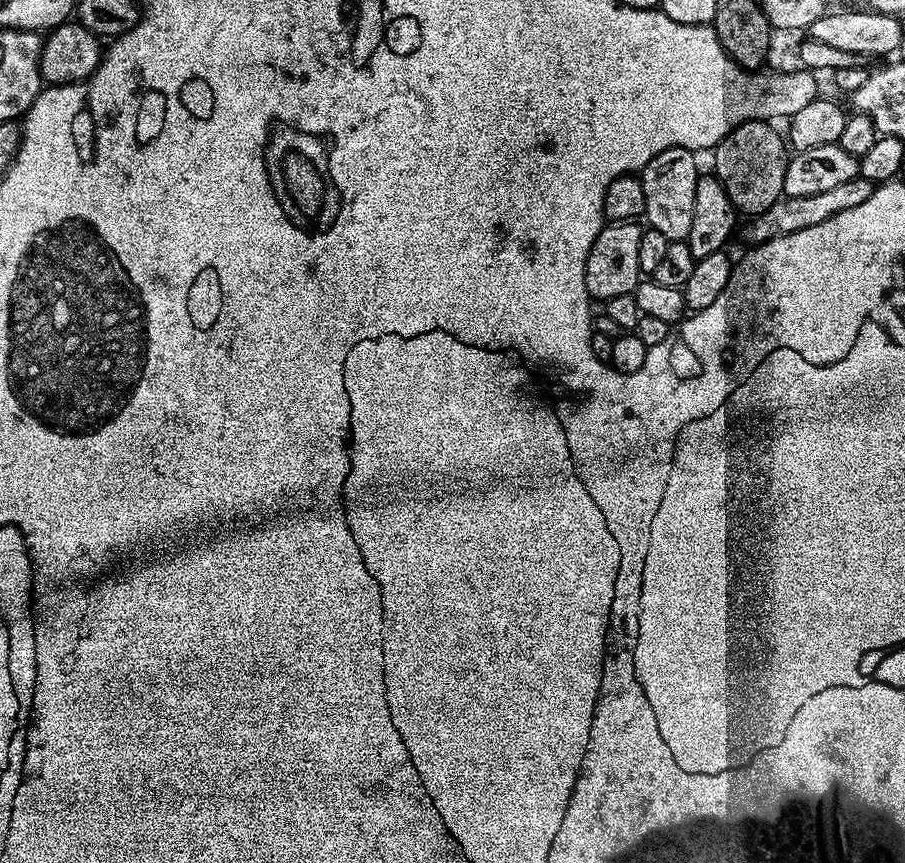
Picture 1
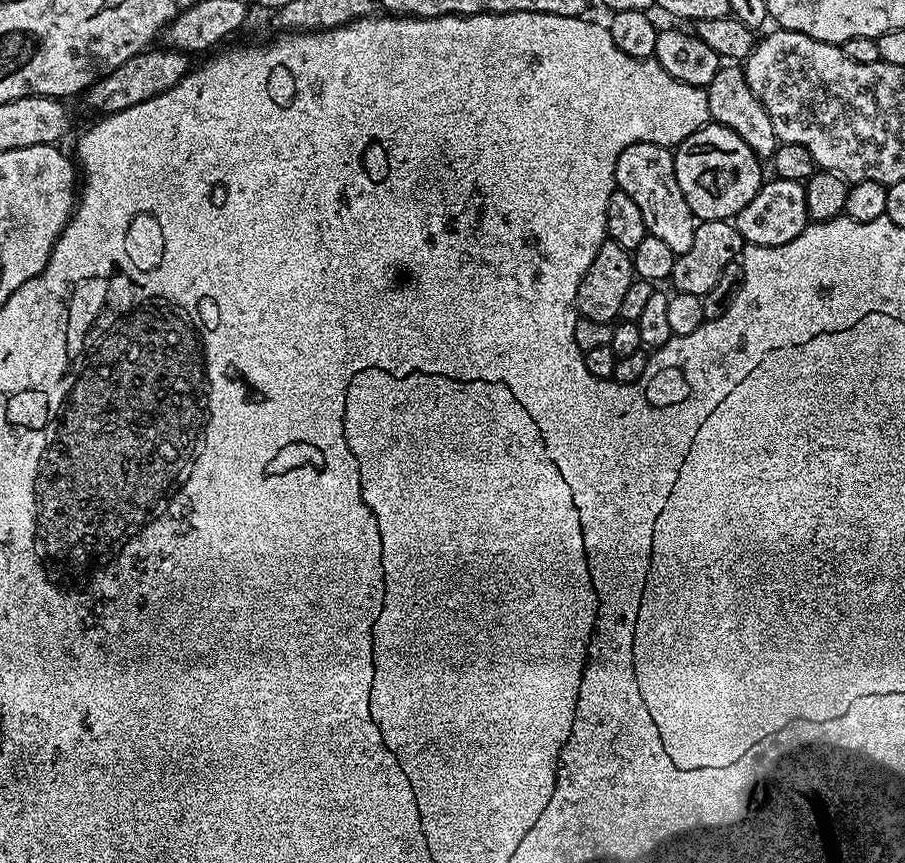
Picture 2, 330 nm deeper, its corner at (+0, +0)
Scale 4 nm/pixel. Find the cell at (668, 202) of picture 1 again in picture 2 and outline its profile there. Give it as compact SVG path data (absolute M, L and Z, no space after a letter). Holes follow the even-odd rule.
M642 142L626 146L626 150L618 154L616 187L619 191L630 194L630 198L634 198L638 205L638 210L642 210L642 222L646 222L648 235L662 238L670 250L679 254L690 250L698 221L690 206L686 206L686 198L682 198L682 186L678 186L674 170L675 161L673 149L663 144Z

